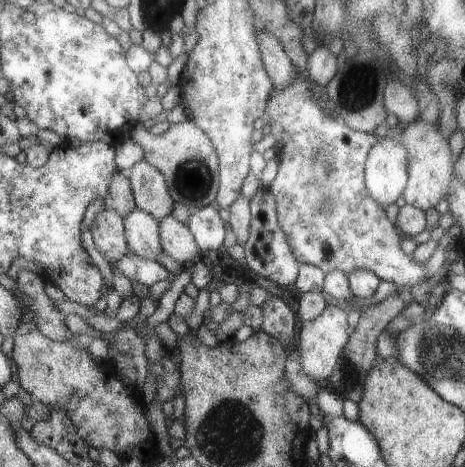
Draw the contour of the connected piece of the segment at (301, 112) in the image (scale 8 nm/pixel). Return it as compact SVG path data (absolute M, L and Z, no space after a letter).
M295 67L295 69L297 69L295 78L282 89L278 90L274 88L273 93L269 94L269 97L267 97L265 108L273 108L267 110L268 114L264 116L264 120L269 121L275 139L274 141L279 141L279 143L282 144L282 148L279 150L279 153L277 153L277 156L279 156L279 163L277 165L278 174L272 181L269 189L277 200L278 219L283 232L287 235L287 239L290 247L295 253L296 259L300 262L300 264L309 264L319 267L320 269L323 269L326 274L329 273L329 271L340 270L348 275L352 270L364 268L368 271L374 272L381 280L393 282L399 288L405 286L412 290L415 285L425 283L425 281L428 281L431 278L431 275L427 270L426 263L415 261L415 257L412 257L401 249L401 240L403 239L401 230L397 227L397 224L391 223L391 219L389 219L389 217L387 217L387 213L385 213L386 206L379 203L377 199L373 199L373 195L371 195L371 191L369 191L369 187L367 187L367 159L369 153L371 153L371 149L373 149L373 145L377 143L377 139L379 139L379 137L377 137L375 133L359 133L359 131L353 131L353 129L345 123L345 120L336 114L335 111L327 111L327 107L321 107L319 99L315 99L315 95L312 95L313 84L307 83L306 81L309 80L305 79L305 75L303 75L303 73L299 73L297 67Z

